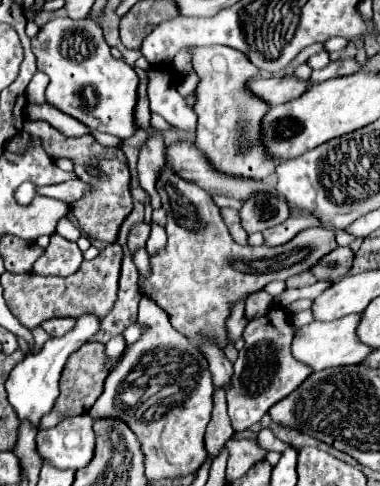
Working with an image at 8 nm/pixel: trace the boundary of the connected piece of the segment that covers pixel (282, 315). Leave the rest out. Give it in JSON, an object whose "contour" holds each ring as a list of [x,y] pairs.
{"contour":[[[281,306],[271,308],[265,316],[251,320],[245,326],[243,340],[245,348],[239,350],[239,358],[233,364],[233,376],[229,386],[225,386],[227,396],[227,408],[231,426],[235,432],[251,428],[255,422],[259,422],[273,404],[289,396],[309,374],[309,366],[297,362],[289,354],[289,342],[293,340],[293,326],[289,324],[287,310]]]}

